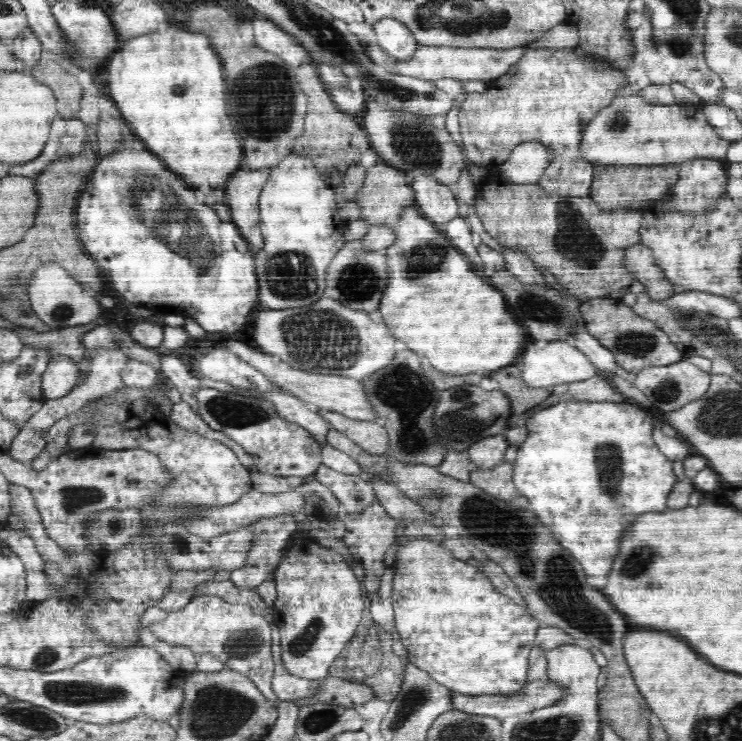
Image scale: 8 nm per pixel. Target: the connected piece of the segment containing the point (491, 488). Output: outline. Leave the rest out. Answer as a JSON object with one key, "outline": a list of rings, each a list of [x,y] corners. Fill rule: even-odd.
{"outline":[[[500,461],[493,467],[475,468],[469,476],[469,481],[481,487],[486,493],[504,501],[509,501],[519,494],[513,483],[513,463]]]}

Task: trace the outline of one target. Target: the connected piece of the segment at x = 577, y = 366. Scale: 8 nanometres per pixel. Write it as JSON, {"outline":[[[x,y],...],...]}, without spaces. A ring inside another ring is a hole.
{"outline":[[[534,342],[522,356],[522,380],[532,388],[548,388],[589,380],[599,373],[594,363],[571,342]]]}

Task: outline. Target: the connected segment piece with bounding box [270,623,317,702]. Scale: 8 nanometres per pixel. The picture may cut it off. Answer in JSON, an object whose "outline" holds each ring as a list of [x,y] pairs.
{"outline":[[[275,623],[270,625],[270,637],[274,670],[271,675],[271,690],[280,701],[292,701],[311,697],[317,693],[312,680],[292,676],[281,660],[280,634]]]}

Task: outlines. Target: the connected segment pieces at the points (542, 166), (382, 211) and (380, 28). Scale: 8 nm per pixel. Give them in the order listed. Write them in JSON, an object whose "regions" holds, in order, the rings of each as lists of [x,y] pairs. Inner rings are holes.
{"regions":[[[[538,142],[515,146],[506,162],[498,164],[501,181],[519,185],[537,184],[551,161],[551,153],[546,152],[547,148]]],[[[378,160],[373,167],[367,169],[364,184],[353,200],[360,205],[360,219],[366,220],[370,226],[388,225],[393,228],[397,224],[400,214],[406,208],[416,204],[415,190],[406,181],[403,171],[382,164],[382,160]]],[[[384,17],[373,26],[373,40],[397,61],[410,59],[418,48],[413,31],[397,18]]]]}

